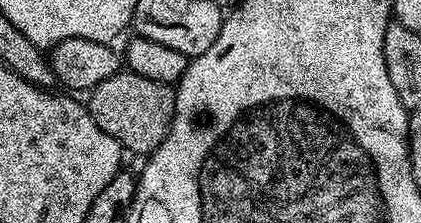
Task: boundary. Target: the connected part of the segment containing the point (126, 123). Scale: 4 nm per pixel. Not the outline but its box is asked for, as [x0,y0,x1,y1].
[87,68,175,156]

